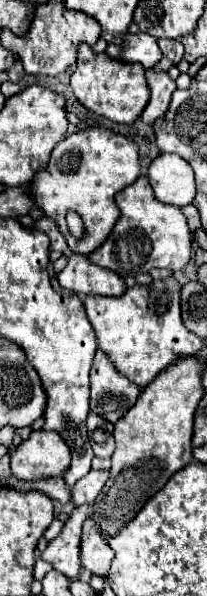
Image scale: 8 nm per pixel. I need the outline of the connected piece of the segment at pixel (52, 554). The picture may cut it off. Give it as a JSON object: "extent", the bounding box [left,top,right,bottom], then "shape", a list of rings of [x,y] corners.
{"extent":[42,506,90,578],"shape":[[[76,506],[64,524],[62,532],[48,542],[48,548],[42,552],[42,560],[50,562],[54,570],[62,572],[66,578],[74,578],[80,572],[80,532],[84,520],[90,516],[90,506]]]}

